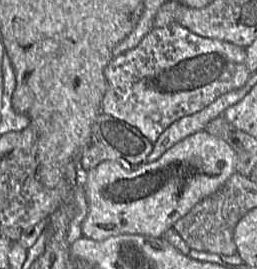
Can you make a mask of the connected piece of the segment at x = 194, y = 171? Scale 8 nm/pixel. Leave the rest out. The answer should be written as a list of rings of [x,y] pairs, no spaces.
[[[207,131],[196,132],[185,139],[181,140],[170,149],[168,149],[162,156],[153,162],[145,162],[133,168],[132,170],[125,169],[117,161],[104,161],[95,168],[82,173],[82,185],[85,189],[85,194],[88,202],[88,213],[82,222],[83,236],[96,241],[102,241],[112,236],[122,234],[140,234],[151,237],[161,237],[174,223],[186,215],[195,205],[197,205],[204,198],[215,193],[236,171],[236,154],[234,150],[222,139],[209,134]]]

